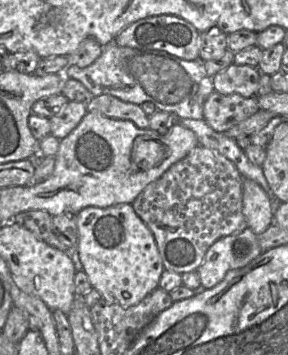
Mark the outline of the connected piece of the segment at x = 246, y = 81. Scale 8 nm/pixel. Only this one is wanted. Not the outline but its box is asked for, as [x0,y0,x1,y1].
[213,63,260,98]

